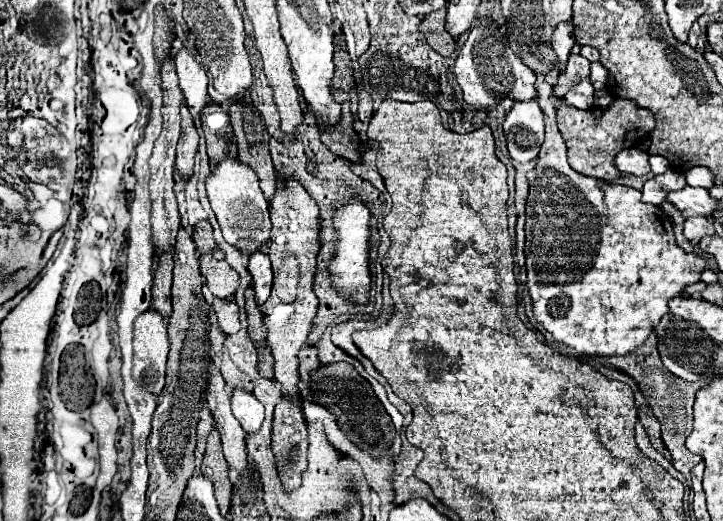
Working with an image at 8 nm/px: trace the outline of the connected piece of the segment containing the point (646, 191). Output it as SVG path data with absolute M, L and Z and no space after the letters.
M666 171L662 175L656 175L652 179L648 179L642 187L642 201L644 203L652 203L652 205L660 205L662 201L666 201L668 193L684 189L686 187L686 177L682 171Z

